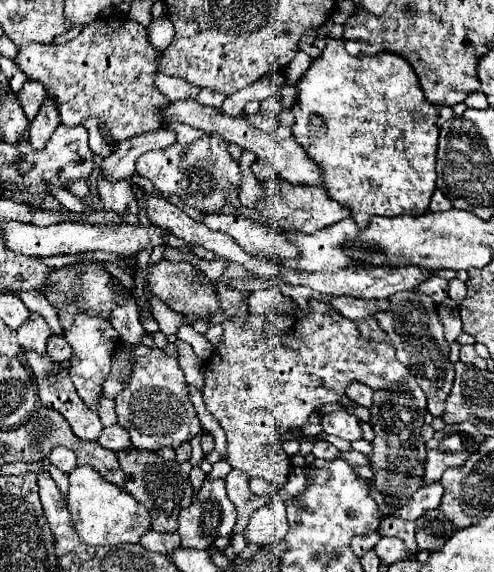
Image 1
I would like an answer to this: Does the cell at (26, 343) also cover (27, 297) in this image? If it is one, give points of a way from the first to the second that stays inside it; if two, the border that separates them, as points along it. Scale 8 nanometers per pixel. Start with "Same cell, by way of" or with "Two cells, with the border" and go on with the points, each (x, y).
Two cells, with the border (30, 311), (35, 311), (43, 315), (43, 318), (45, 319), (45, 322), (48, 323), (52, 334)

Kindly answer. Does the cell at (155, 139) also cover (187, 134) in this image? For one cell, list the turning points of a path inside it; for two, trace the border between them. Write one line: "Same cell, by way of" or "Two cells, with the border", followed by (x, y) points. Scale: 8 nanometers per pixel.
Two cells, with the border (166, 125), (166, 127), (172, 128), (176, 132), (176, 143)

